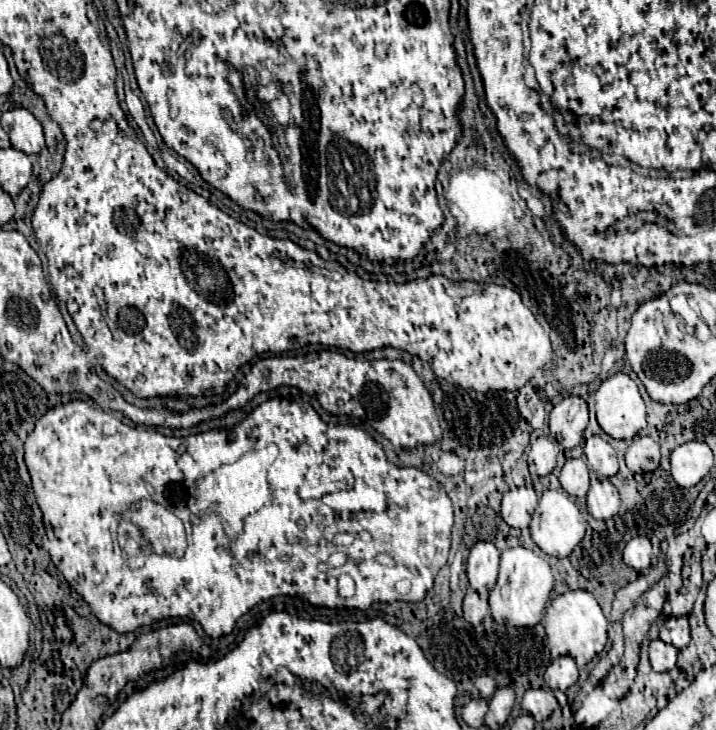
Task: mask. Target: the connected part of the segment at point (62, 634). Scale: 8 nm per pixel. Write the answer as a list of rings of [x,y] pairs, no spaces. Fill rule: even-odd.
[[[56,615],[56,627],[54,627],[54,633],[60,641],[66,641],[70,643],[72,641],[72,629],[64,623],[64,619],[60,619],[60,615]]]

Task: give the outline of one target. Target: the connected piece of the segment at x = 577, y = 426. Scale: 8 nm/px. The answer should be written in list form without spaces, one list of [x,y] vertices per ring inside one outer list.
[[[566,397],[550,411],[550,433],[564,449],[574,449],[588,425],[588,405],[580,397]]]

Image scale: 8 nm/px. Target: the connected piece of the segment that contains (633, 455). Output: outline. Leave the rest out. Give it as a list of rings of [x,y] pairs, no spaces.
[[[636,437],[626,451],[626,465],[636,473],[656,471],[660,465],[658,443],[650,437]]]

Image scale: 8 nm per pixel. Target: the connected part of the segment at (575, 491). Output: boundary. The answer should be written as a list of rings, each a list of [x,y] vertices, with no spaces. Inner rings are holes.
[[[582,457],[580,459],[568,459],[562,467],[562,473],[560,473],[562,489],[578,499],[584,499],[588,493],[588,487],[590,487],[588,473],[590,473],[588,465]]]

